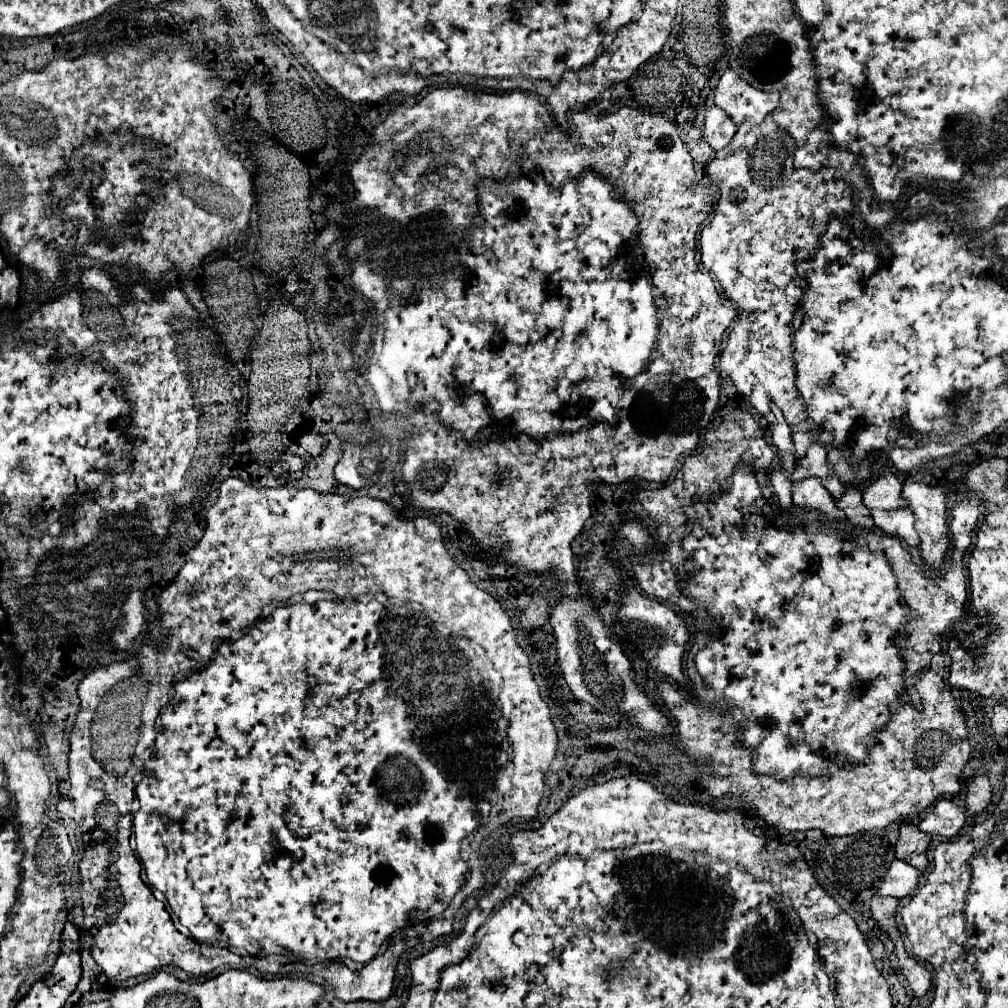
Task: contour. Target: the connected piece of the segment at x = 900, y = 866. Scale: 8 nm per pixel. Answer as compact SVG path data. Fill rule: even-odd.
M894 859L890 869L888 869L888 875L884 877L882 885L878 887L876 895L890 895L890 897L908 897L914 887L918 885L918 877L920 877L920 871L900 859Z

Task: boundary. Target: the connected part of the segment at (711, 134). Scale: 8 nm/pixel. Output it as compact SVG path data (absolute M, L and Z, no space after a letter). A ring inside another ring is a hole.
M710 107L704 121L704 139L710 143L712 149L724 149L734 137L736 129L738 127L726 113L722 113L718 107Z

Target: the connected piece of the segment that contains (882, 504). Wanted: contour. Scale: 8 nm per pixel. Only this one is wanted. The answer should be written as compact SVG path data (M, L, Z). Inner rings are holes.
M880 463L878 479L868 481L864 489L864 505L868 509L894 509L908 505L902 497L902 483L886 463Z

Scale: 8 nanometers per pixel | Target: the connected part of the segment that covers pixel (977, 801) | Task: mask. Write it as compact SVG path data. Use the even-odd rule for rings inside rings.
M976 775L972 779L968 779L966 783L966 809L970 813L980 813L988 807L990 797L992 797L992 789L990 789L990 781L986 775Z

